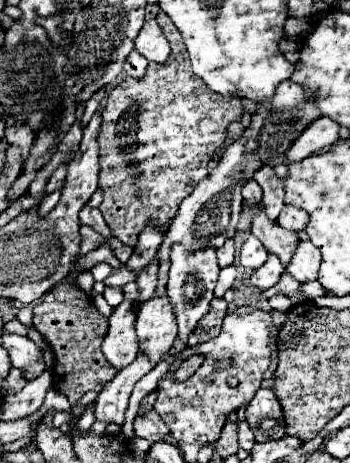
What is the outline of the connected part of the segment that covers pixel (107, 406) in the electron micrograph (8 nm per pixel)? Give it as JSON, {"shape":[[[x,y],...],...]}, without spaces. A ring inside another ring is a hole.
{"shape":[[[138,354],[136,360],[126,366],[124,370],[118,372],[118,376],[108,382],[108,386],[104,386],[104,390],[98,394],[96,398],[96,418],[98,420],[106,420],[110,424],[124,424],[124,412],[128,408],[128,398],[132,394],[134,384],[148,374],[156,364],[148,362],[146,354]]]}

